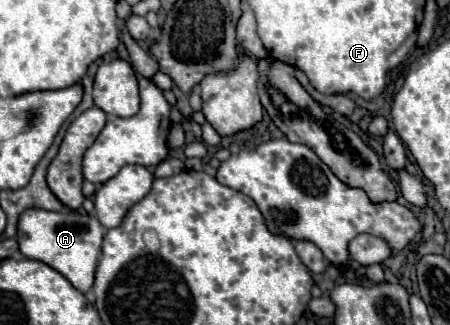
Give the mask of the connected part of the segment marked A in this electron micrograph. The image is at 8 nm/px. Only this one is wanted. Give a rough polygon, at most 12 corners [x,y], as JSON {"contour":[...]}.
{"contour":[[80,210],[22,212],[20,252],[80,292],[94,284],[104,226]]}

